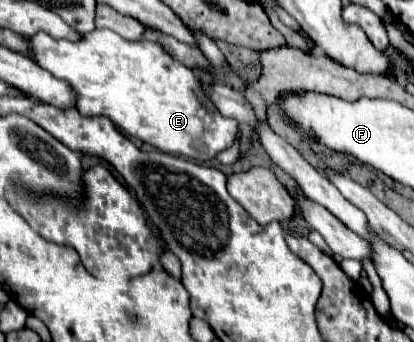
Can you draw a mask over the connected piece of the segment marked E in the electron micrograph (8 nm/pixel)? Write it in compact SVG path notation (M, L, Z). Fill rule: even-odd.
M94 29L78 41L54 39L46 33L24 39L34 63L74 89L82 117L108 117L126 135L192 161L214 159L236 139L238 121L222 117L204 97L194 73L164 53L160 45L128 41L110 29Z

